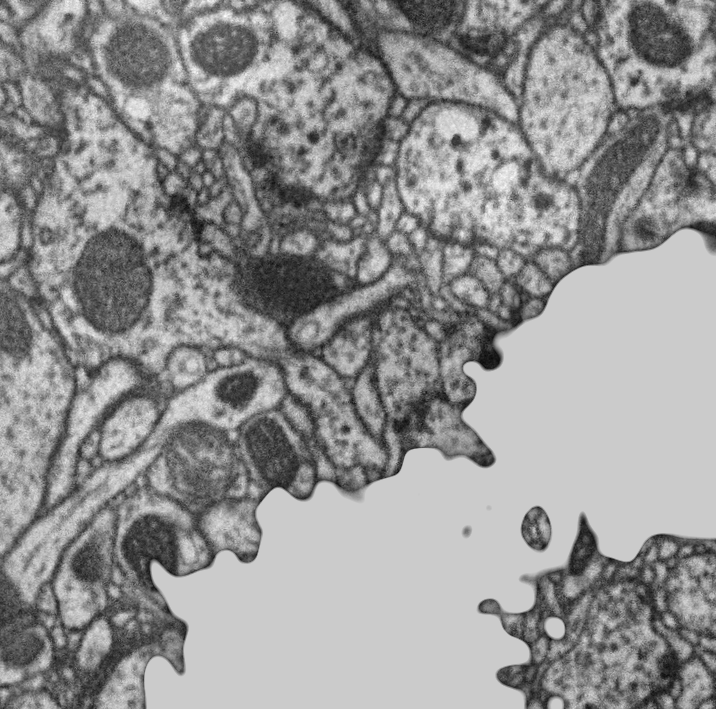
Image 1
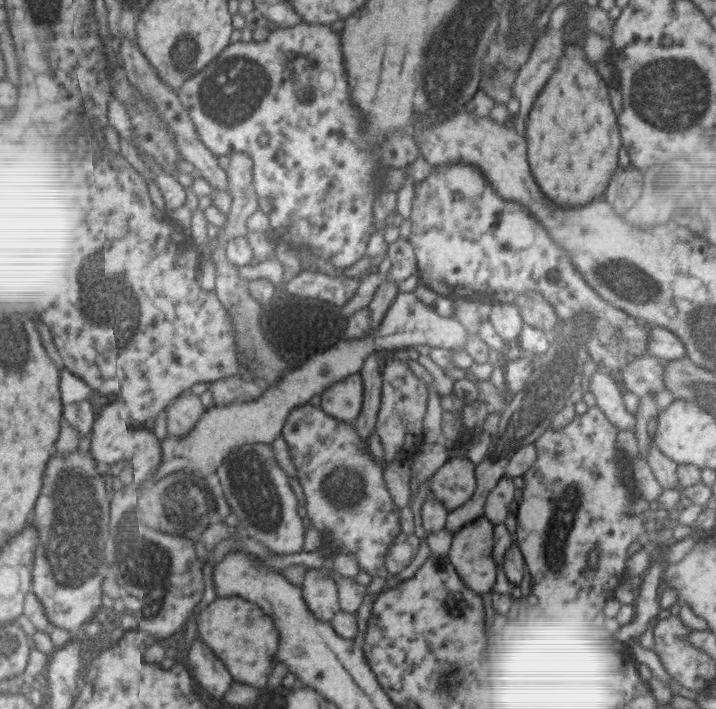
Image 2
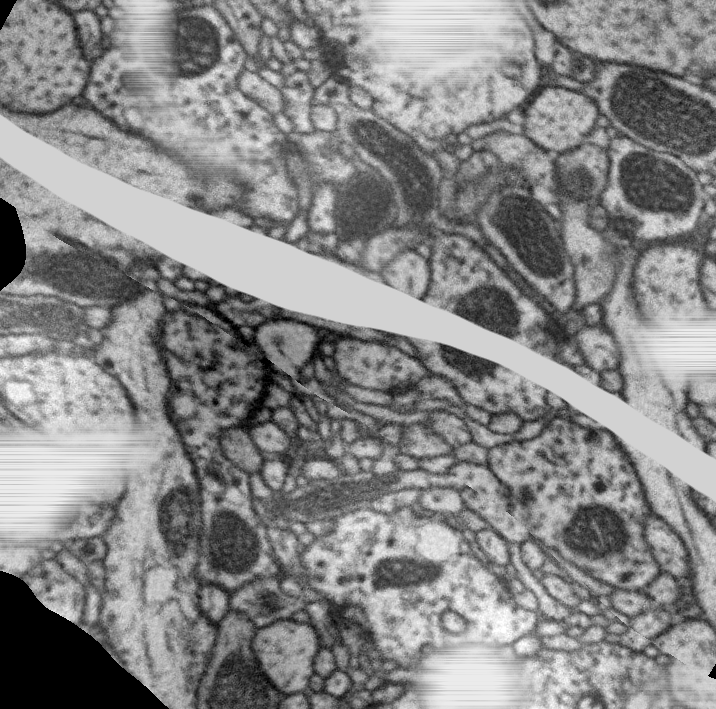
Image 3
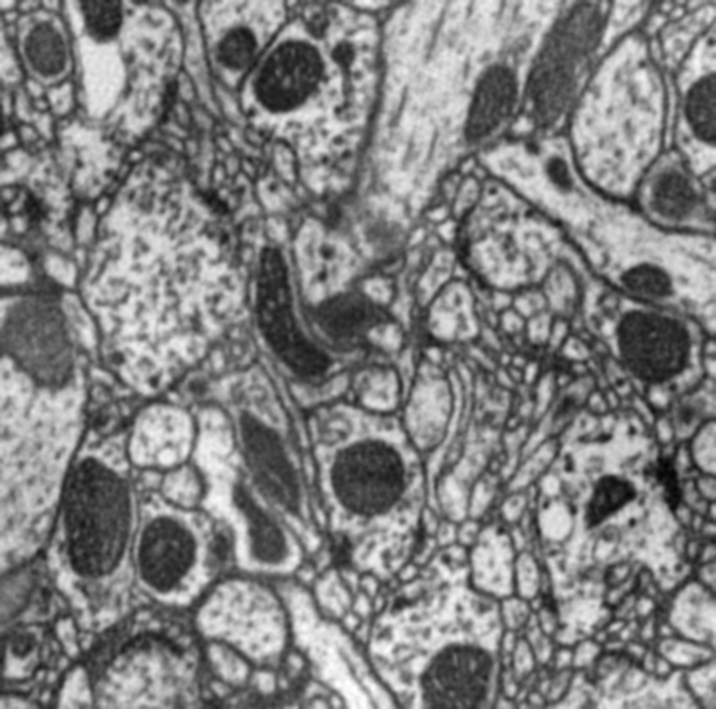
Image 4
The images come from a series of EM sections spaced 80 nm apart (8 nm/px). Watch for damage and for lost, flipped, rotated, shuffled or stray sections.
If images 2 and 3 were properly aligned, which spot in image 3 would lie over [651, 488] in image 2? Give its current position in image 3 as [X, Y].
[355, 638]

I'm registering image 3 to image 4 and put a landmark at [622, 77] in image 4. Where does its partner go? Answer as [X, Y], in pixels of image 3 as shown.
[19, 374]

